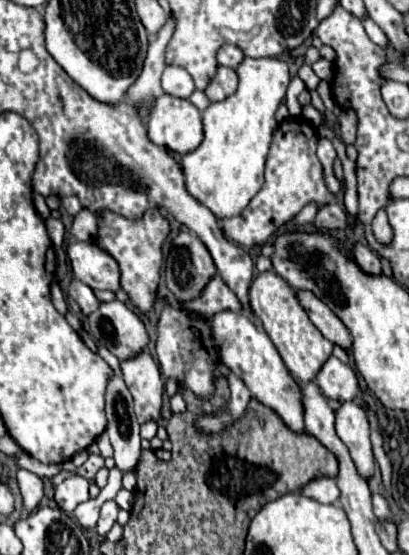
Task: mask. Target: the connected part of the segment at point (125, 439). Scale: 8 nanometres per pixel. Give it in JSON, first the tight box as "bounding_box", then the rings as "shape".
{"bounding_box":[98,347,140,471],"shape":[[[100,347],[98,349],[98,355],[110,365],[112,369],[112,377],[108,381],[108,387],[106,387],[106,419],[108,419],[108,425],[106,425],[106,433],[110,435],[110,443],[114,447],[114,459],[116,459],[116,467],[120,471],[134,471],[136,465],[138,465],[138,459],[140,459],[140,435],[138,435],[138,421],[134,417],[134,409],[132,409],[132,397],[130,397],[130,391],[126,387],[126,383],[122,381],[122,371],[120,371],[120,361],[118,357],[114,357],[106,347]]]}

